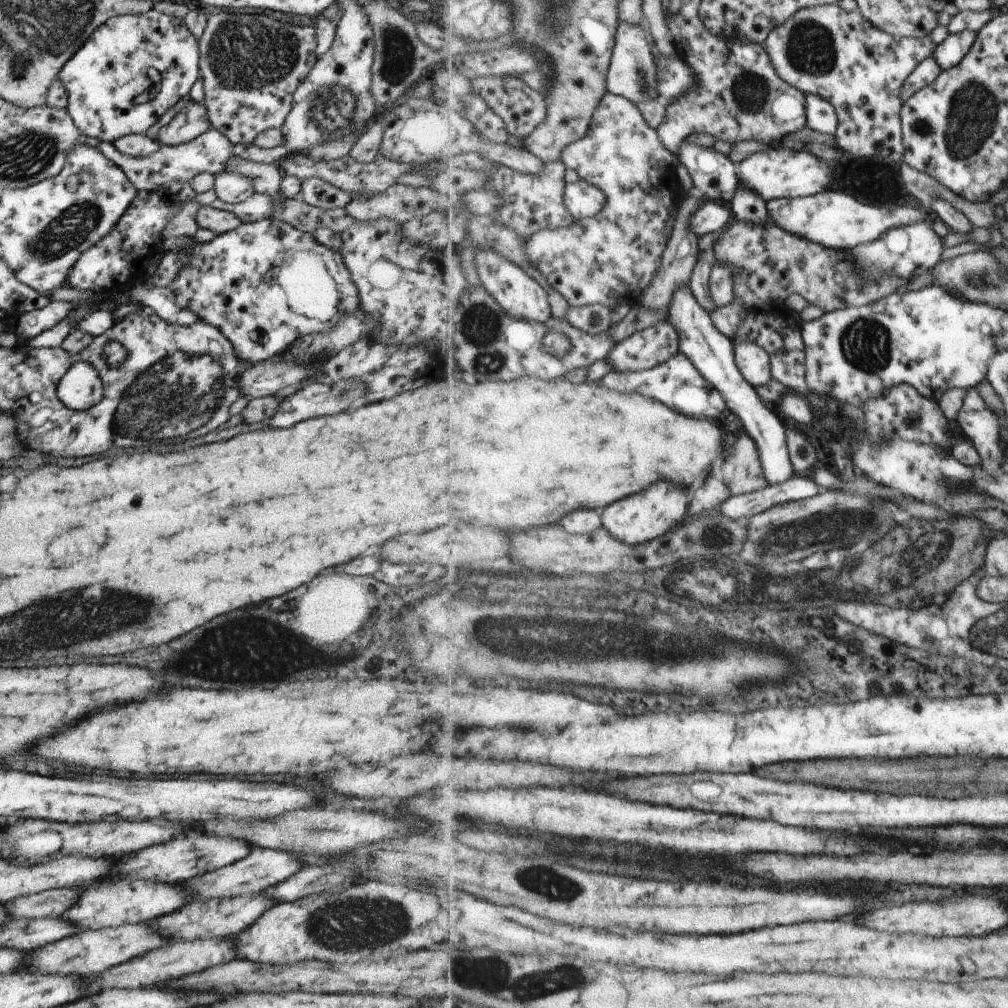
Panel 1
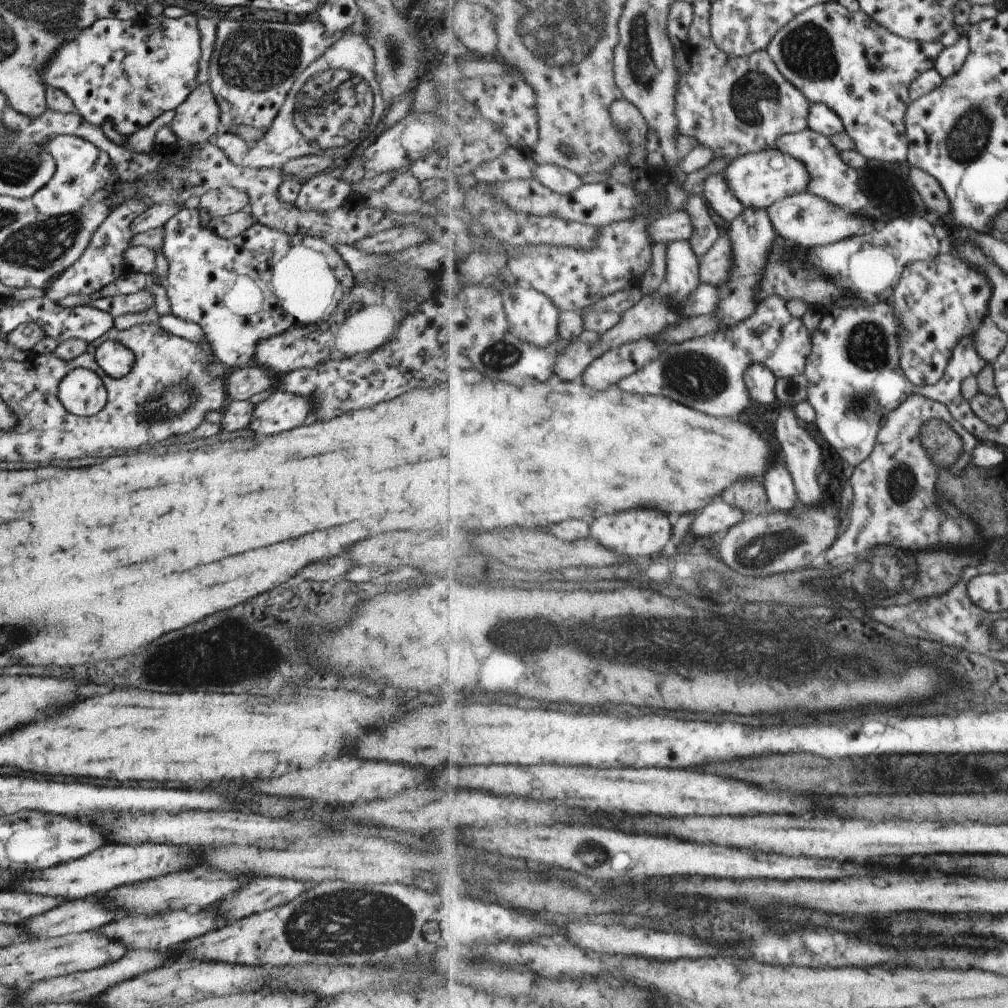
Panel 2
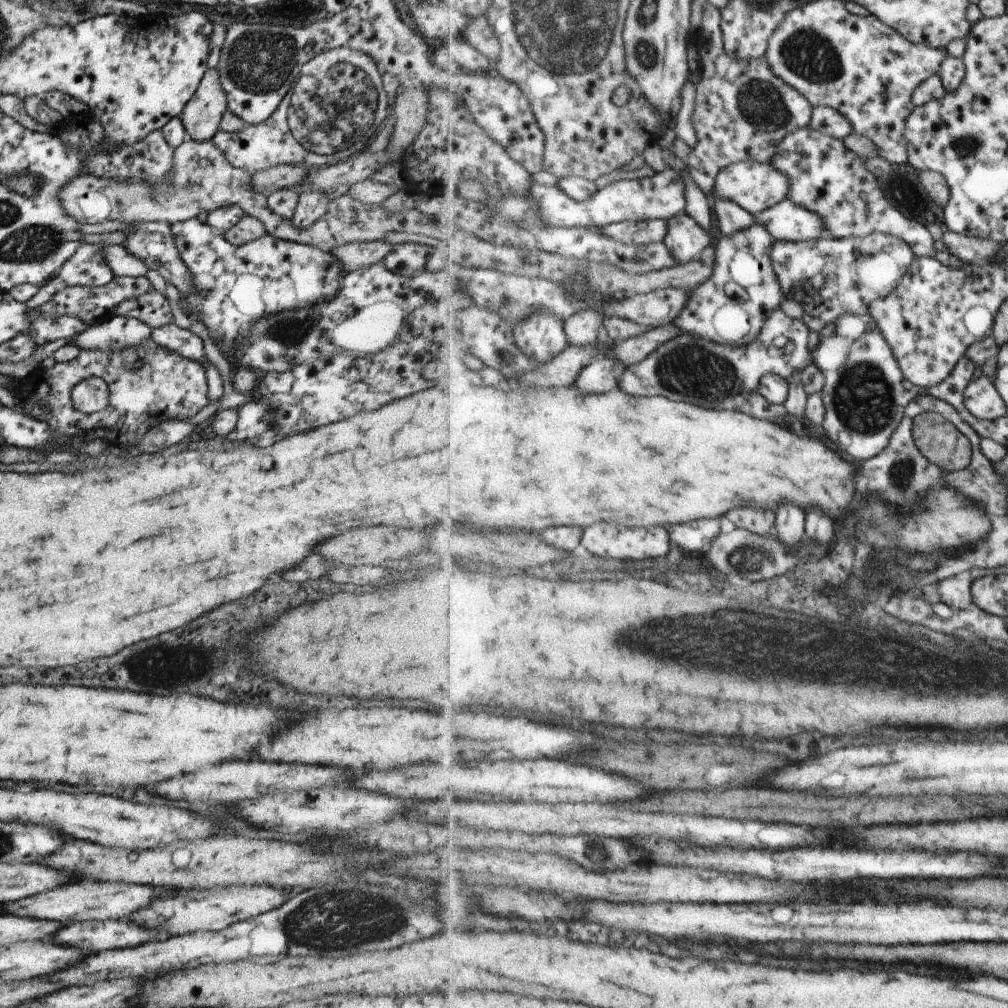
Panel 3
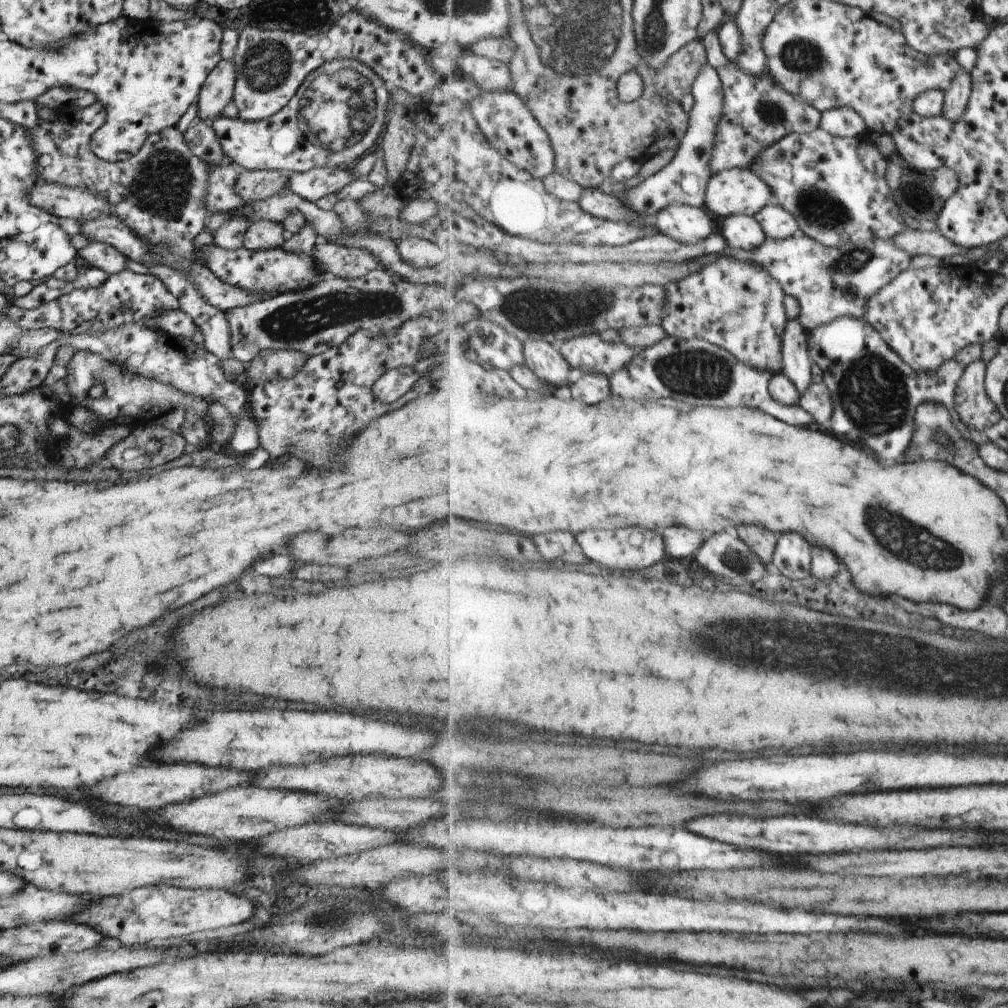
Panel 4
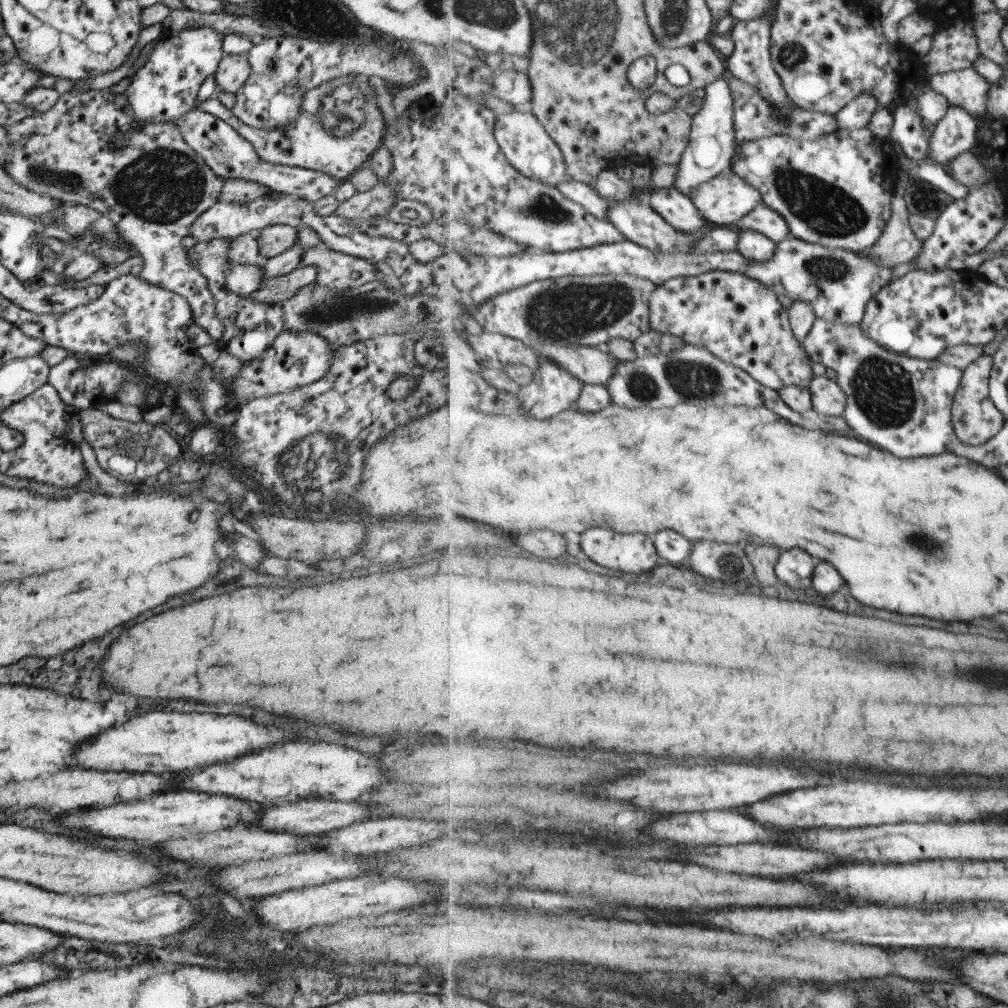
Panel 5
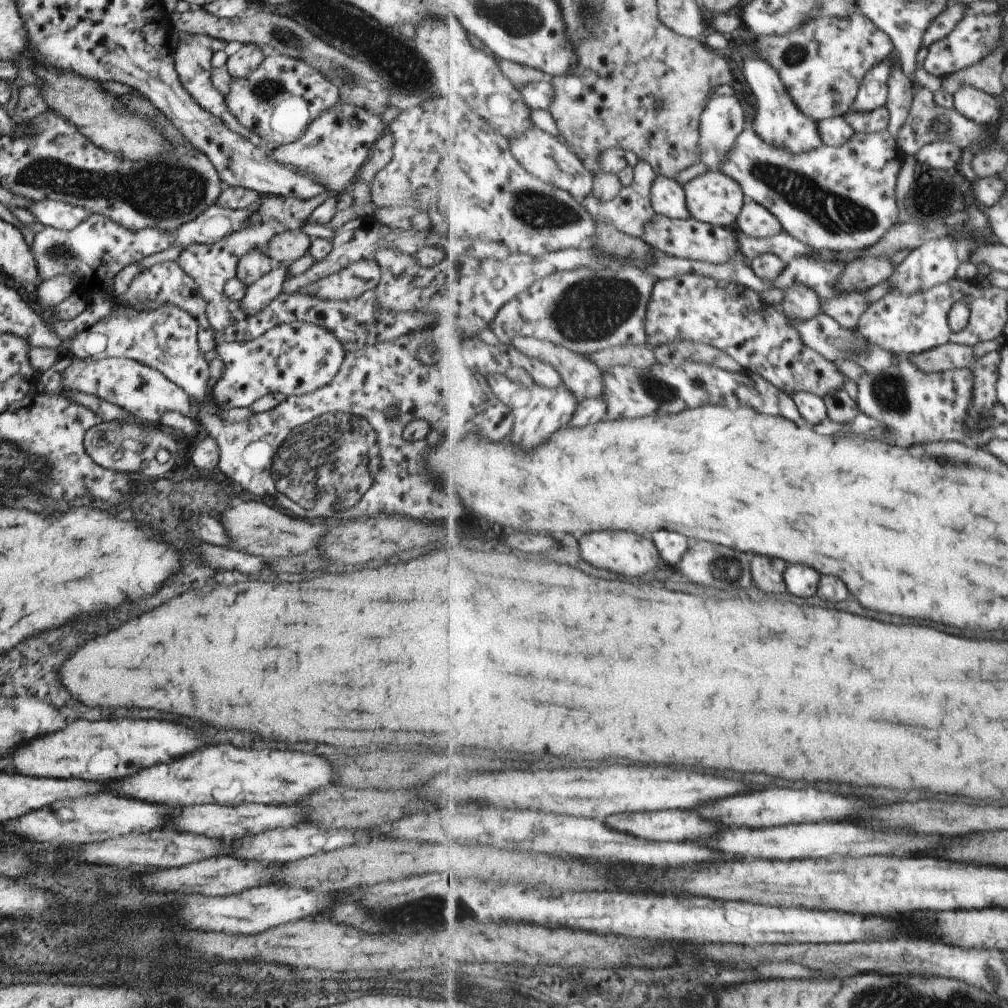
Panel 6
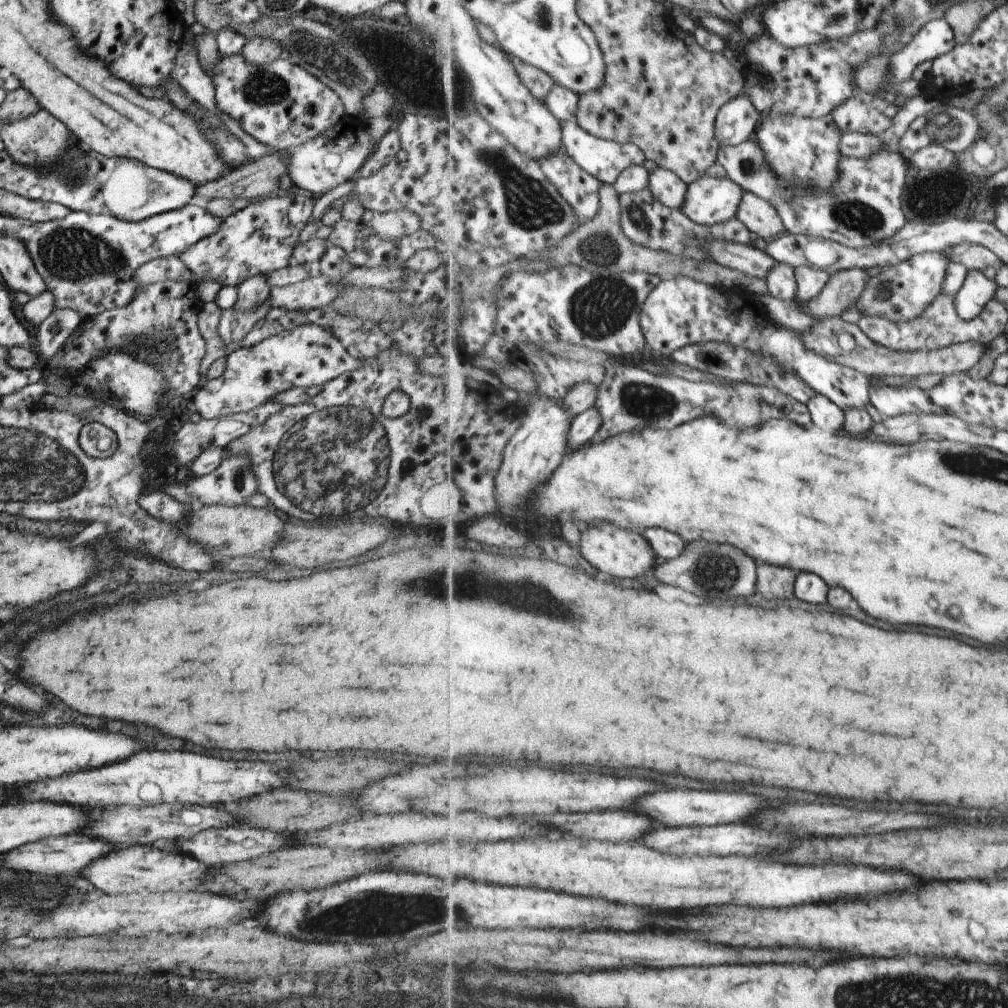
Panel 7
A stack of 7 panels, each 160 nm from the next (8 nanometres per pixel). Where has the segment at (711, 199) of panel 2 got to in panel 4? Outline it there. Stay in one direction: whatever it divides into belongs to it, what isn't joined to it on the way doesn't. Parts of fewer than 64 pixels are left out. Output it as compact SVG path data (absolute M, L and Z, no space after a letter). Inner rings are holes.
M731 215L723 220L722 233L729 246L748 251L759 248L768 237L759 221L749 215Z

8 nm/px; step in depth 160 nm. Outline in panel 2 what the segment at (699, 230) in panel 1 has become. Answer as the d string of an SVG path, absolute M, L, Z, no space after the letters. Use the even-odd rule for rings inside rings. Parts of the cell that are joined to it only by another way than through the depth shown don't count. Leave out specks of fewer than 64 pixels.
M688 211L665 212L657 222L649 228L649 236L653 242L677 242L679 240L690 241L695 234L696 225L693 224L693 216Z

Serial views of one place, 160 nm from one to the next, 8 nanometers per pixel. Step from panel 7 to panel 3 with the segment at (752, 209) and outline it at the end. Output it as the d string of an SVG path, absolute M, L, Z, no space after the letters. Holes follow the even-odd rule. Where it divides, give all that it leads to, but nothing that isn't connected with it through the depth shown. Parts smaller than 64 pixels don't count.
M786 199L755 216L756 222L765 224L775 241L811 241L828 236L821 216L809 208Z

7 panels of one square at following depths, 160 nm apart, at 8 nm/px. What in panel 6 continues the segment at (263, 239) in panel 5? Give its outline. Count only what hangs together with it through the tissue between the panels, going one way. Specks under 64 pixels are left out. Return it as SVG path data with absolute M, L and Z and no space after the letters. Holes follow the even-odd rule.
M293 230L278 233L269 240L266 256L275 261L293 263L301 256L308 253L311 240L304 234L303 230Z

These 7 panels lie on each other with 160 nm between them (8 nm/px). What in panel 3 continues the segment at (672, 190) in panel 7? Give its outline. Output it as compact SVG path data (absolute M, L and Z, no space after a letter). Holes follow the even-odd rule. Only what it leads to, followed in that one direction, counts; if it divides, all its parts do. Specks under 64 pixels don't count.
M687 213L671 218L669 232L665 238L665 246L675 256L677 266L692 263L693 260L701 260L705 248L711 245L711 236L705 228Z

